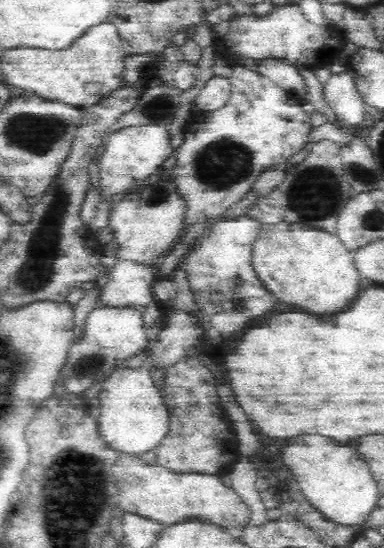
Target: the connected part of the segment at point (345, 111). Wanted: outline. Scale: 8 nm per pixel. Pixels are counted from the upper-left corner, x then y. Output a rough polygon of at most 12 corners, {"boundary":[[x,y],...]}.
{"boundary":[[349,65],[325,83],[337,123],[357,126],[368,118],[366,102]]}

